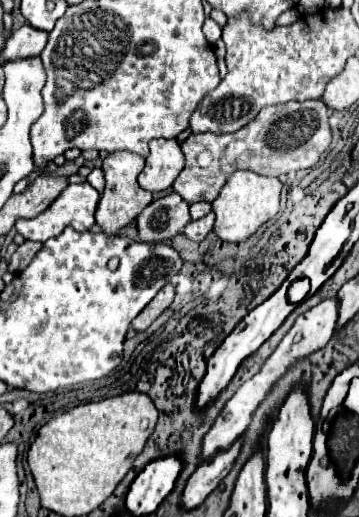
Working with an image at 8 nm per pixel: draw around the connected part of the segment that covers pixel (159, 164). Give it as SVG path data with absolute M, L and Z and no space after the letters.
M152 140L146 166L138 176L138 184L148 192L164 192L172 186L184 168L184 154L176 140Z

